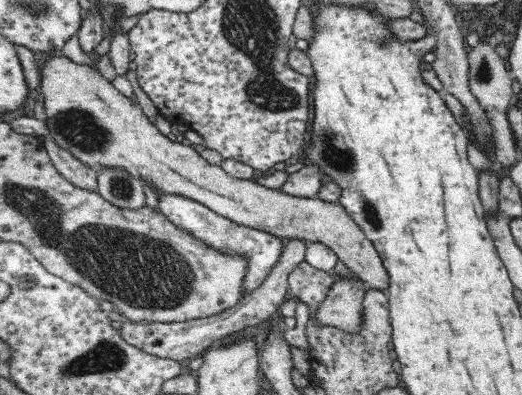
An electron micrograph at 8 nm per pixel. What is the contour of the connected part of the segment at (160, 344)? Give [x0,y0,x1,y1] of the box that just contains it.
[119,238,307,361]

